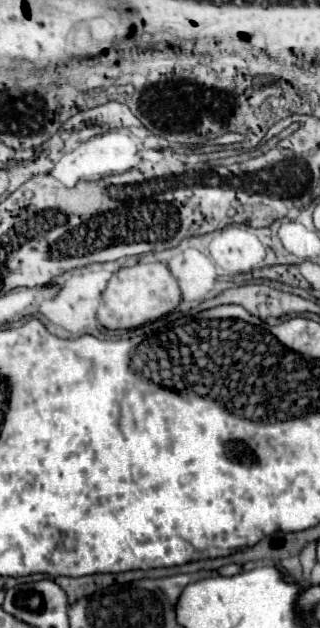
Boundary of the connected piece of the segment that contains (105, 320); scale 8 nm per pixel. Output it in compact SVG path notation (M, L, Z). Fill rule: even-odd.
M137 263L133 267L119 269L107 283L103 299L97 311L97 319L107 329L135 329L147 321L155 321L171 313L181 303L181 291L177 279L171 275L165 263Z

